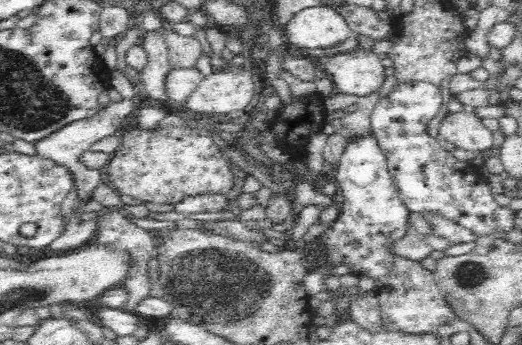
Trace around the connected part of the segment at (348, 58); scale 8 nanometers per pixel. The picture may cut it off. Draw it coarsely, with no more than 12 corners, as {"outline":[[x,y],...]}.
{"outline":[[362,48],[318,61],[335,91],[361,98],[386,79]]}

